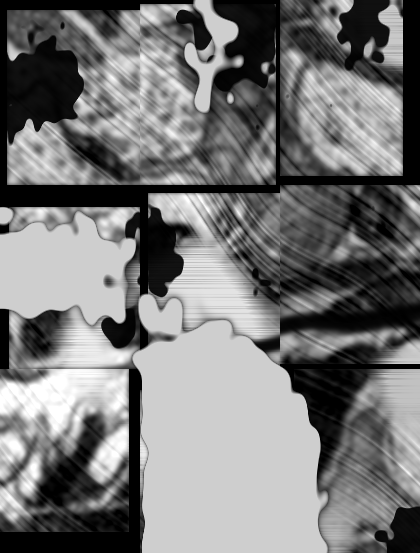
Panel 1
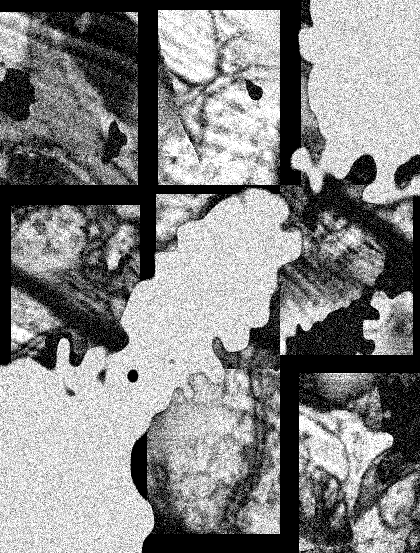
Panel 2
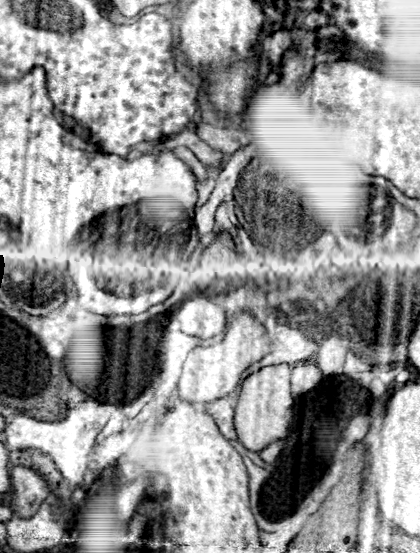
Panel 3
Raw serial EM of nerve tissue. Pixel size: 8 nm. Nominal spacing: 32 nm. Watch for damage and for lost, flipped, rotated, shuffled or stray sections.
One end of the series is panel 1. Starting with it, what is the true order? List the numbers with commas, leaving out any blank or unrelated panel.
1, 3, 2

